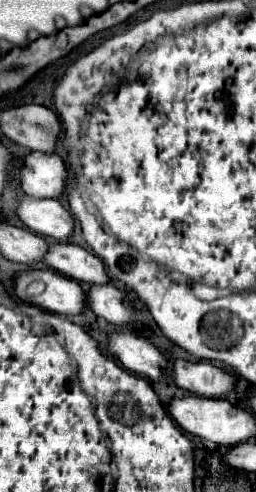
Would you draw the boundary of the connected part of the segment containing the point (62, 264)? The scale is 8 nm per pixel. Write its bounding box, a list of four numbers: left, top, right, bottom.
[43,242,107,284]

